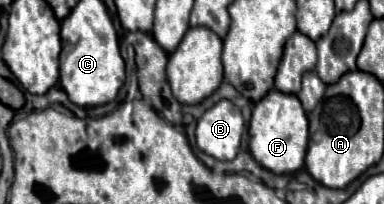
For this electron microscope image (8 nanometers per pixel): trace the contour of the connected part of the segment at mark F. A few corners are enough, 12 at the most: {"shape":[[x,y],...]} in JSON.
{"shape":[[271,89],[253,105],[249,151],[273,173],[297,173],[307,115]]}

